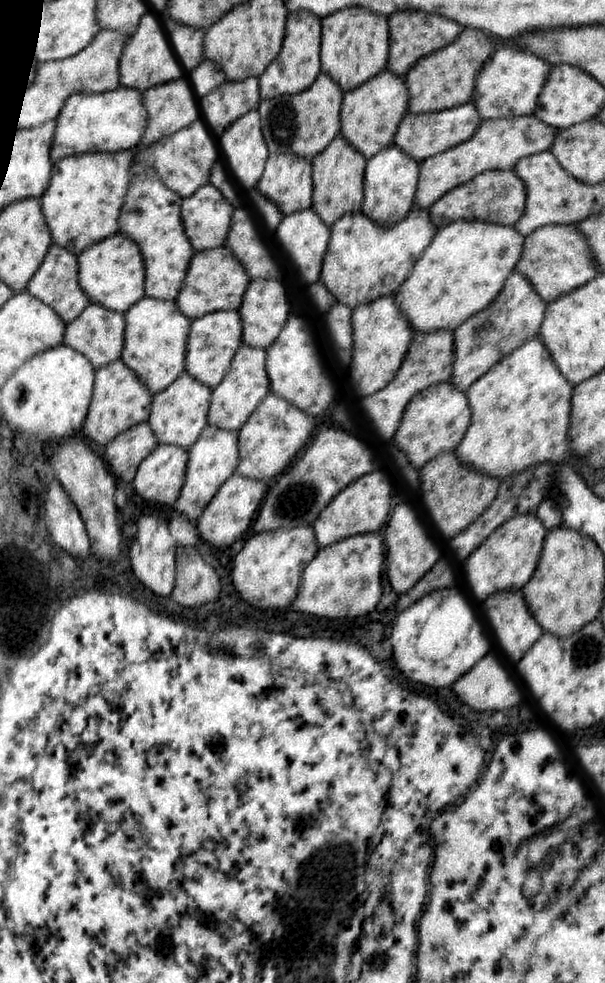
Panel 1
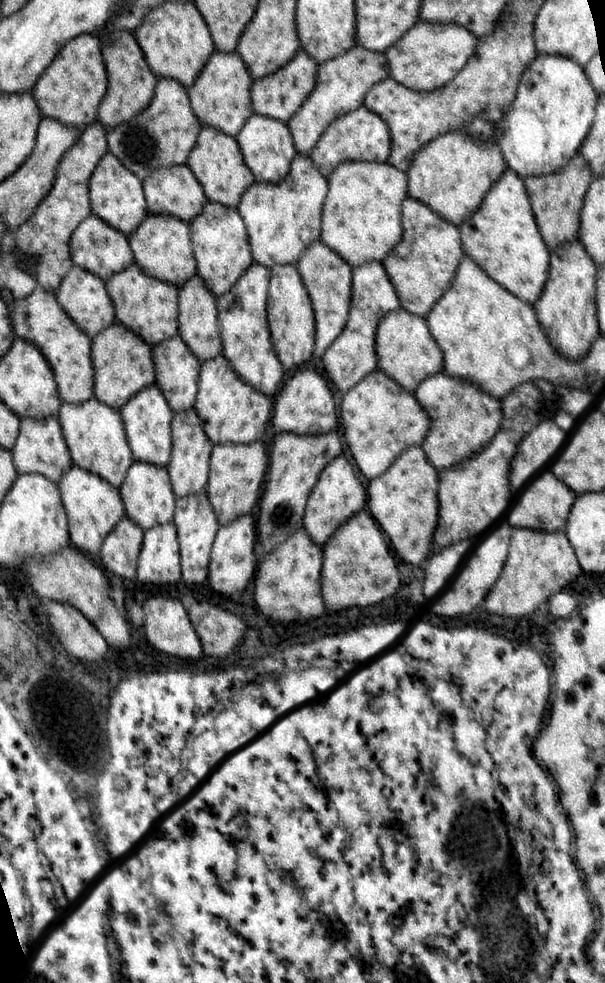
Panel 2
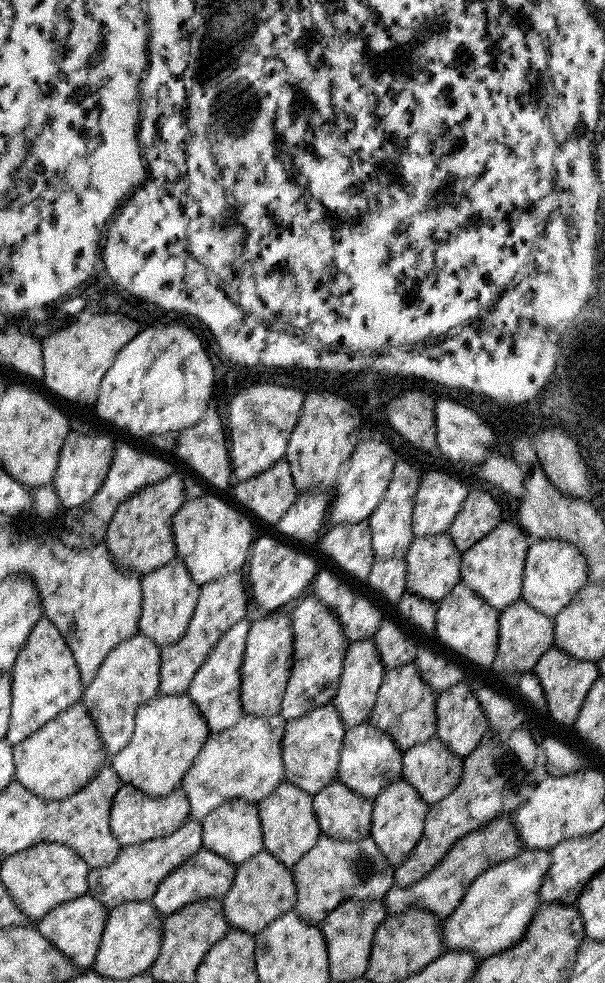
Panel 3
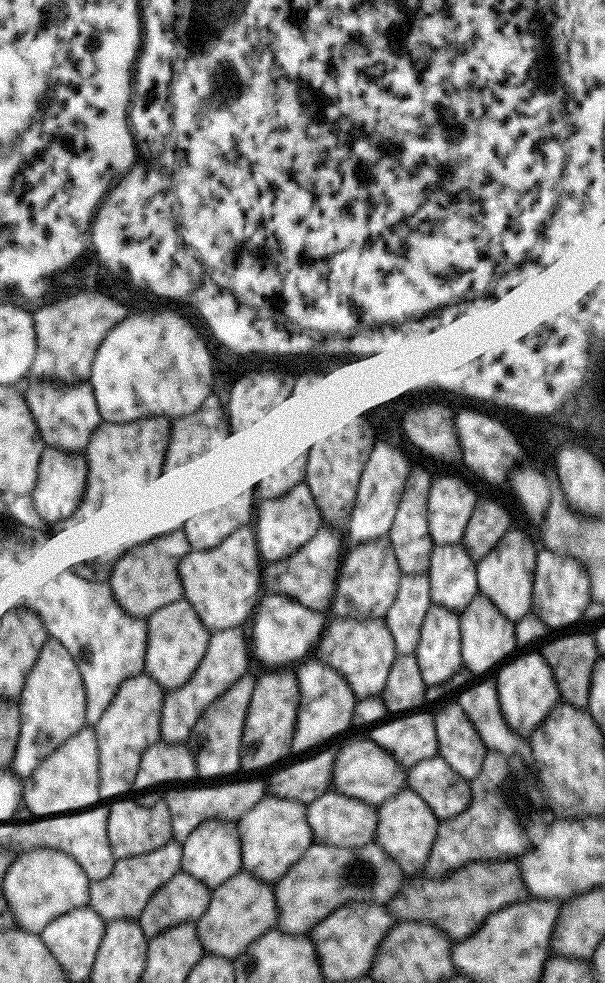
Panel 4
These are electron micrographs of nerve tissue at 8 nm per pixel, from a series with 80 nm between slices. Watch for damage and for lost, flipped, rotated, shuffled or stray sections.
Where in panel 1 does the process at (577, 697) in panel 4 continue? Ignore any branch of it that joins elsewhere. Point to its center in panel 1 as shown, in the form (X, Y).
(52, 283)

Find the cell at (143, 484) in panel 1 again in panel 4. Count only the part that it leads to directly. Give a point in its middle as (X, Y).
(451, 504)

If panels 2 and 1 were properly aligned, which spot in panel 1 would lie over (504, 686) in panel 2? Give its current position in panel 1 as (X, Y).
(435, 757)

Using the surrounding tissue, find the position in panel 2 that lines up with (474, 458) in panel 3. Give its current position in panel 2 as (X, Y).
(143, 603)

